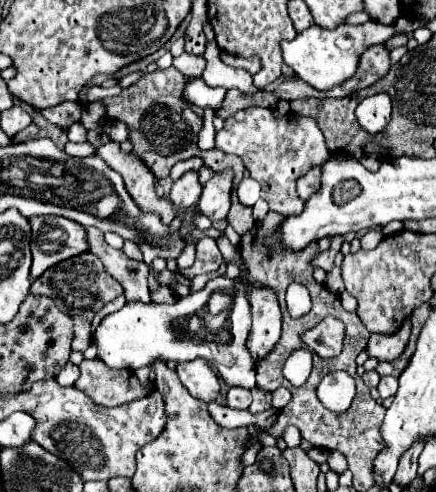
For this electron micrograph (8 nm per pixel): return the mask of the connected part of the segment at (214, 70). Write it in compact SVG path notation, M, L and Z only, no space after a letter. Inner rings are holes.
M215 40L207 43L203 54L207 61L202 79L210 87L226 87L238 89L242 93L258 93L258 87L253 83L253 76L242 68L225 65L220 59L221 50Z

